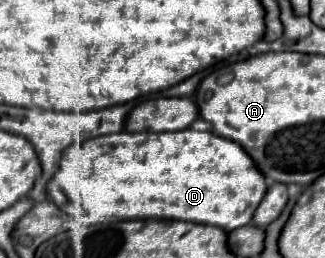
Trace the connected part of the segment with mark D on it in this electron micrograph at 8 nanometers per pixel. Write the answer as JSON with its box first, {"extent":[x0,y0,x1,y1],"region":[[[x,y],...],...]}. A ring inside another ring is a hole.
{"extent":[47,117,267,233],"region":[[[201,117],[191,127],[175,133],[121,131],[95,137],[83,145],[71,145],[71,149],[63,153],[63,161],[59,161],[59,173],[47,183],[47,195],[55,205],[85,225],[107,225],[127,219],[179,219],[215,225],[227,233],[251,223],[265,193],[267,179],[257,163],[239,143],[215,135],[210,123]]]}

